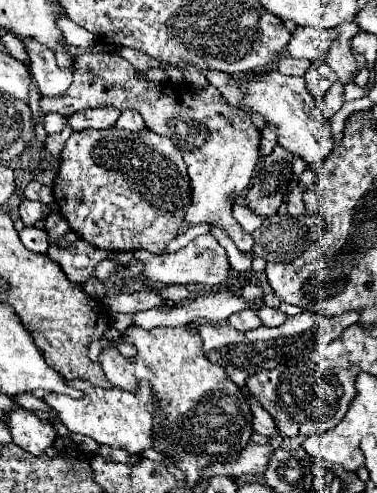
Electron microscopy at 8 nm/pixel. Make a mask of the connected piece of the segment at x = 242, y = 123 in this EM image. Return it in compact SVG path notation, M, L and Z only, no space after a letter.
M81 53L75 61L71 87L61 97L43 97L39 101L43 113L61 113L67 117L99 105L113 105L121 111L135 109L151 131L169 137L183 153L191 177L193 201L185 215L187 223L217 225L229 233L239 251L253 253L253 237L243 233L241 225L231 215L233 201L229 199L231 193L237 197L249 185L259 157L261 131L245 111L229 105L213 85L197 91L187 83L149 83L141 79L141 71L117 53Z

